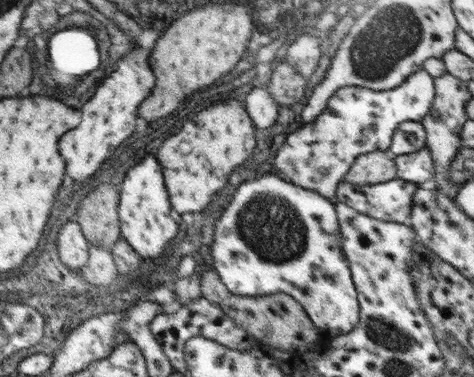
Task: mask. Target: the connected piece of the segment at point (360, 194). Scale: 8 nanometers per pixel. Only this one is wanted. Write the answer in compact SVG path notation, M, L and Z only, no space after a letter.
M399 178L373 186L357 186L344 181L339 187L337 202L351 205L379 220L410 225L416 189L415 183Z

